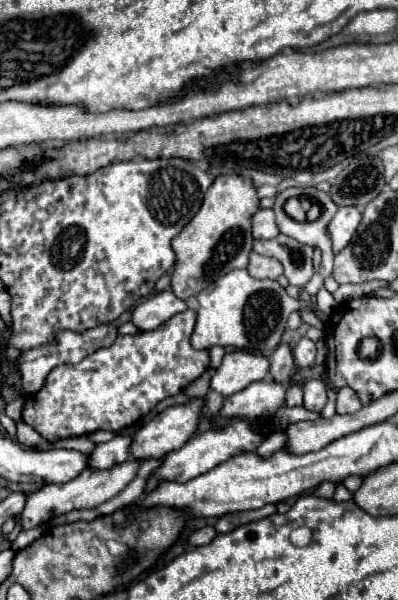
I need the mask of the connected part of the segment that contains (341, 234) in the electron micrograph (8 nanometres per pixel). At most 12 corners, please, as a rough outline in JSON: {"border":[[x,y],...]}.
{"border":[[340,207],[328,227],[334,253],[342,251],[360,225],[358,207]]}

